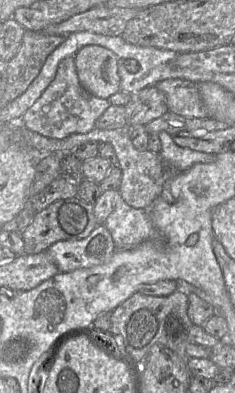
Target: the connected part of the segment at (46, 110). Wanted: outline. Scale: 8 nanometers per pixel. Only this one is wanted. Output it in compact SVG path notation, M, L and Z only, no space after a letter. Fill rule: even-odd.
M66 57L58 65L55 78L40 98L19 118L22 124L42 136L62 139L72 134L87 133L110 106L107 99L86 91L78 79L74 57Z

